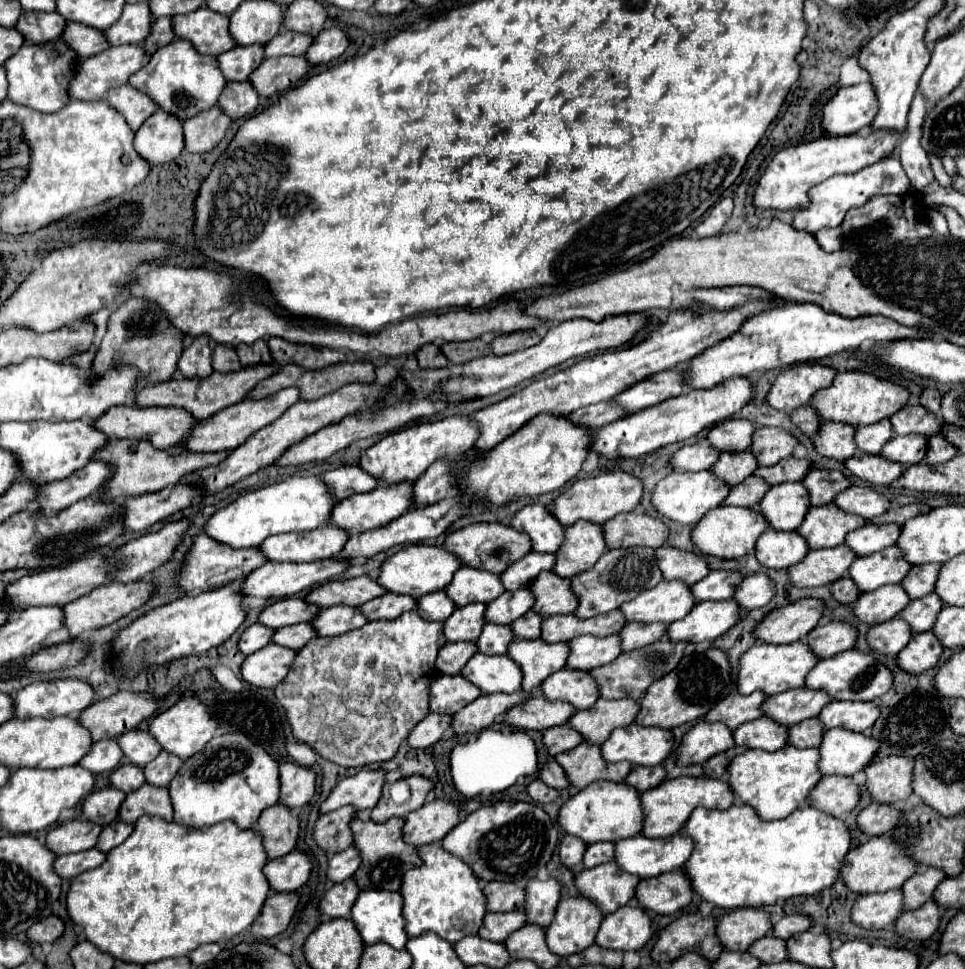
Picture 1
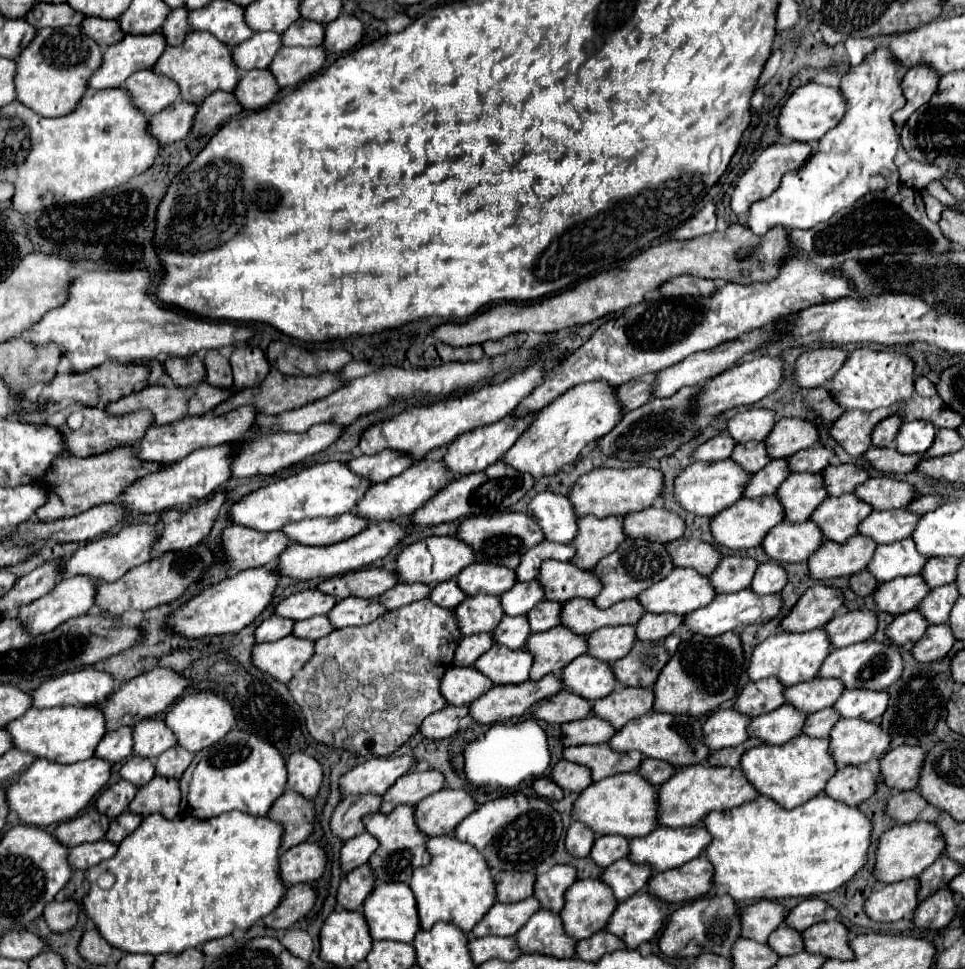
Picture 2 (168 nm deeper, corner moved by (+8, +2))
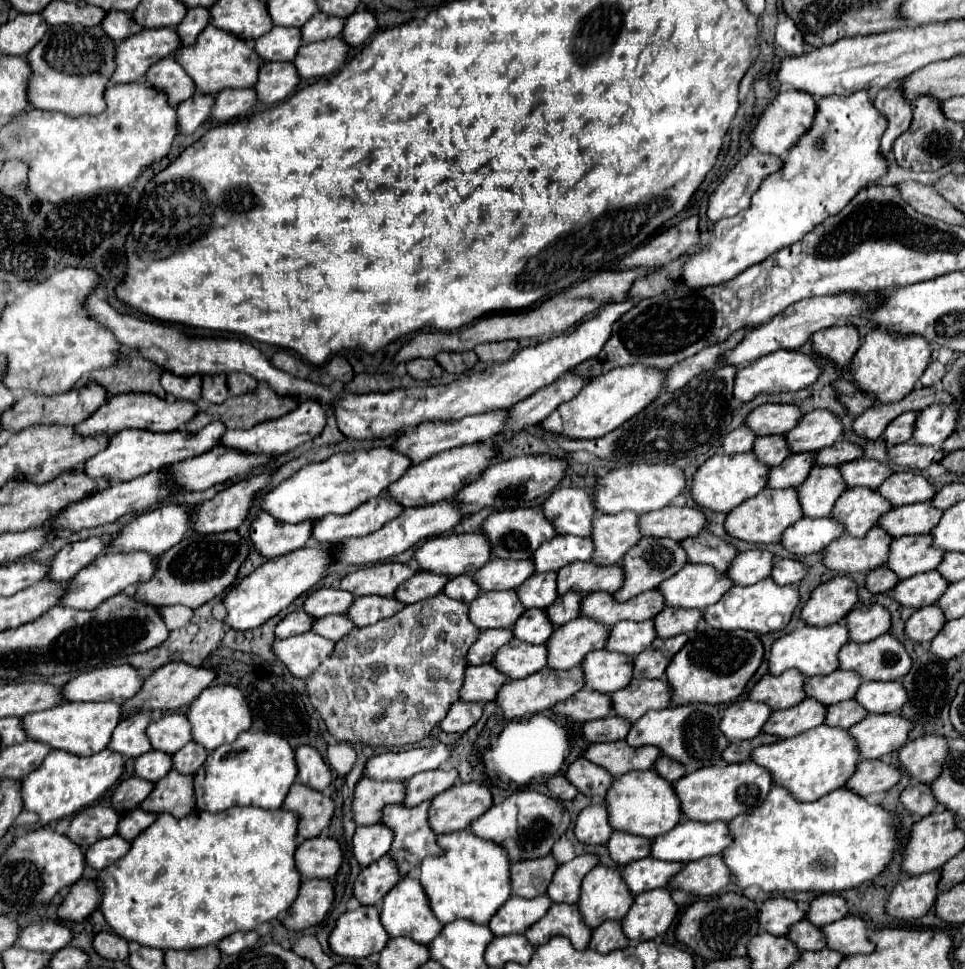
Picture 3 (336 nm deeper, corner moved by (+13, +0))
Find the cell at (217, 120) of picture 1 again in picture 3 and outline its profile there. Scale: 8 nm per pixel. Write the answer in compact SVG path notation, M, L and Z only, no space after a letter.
M253 88L247 90L221 90L215 96L215 106L213 106L213 118L215 120L233 120L257 106L257 92Z

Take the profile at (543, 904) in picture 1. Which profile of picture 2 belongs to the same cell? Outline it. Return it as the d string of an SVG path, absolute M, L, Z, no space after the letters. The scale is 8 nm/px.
M552 866L548 872L536 876L534 898L544 910L558 914L564 906L564 892L576 880L572 866Z

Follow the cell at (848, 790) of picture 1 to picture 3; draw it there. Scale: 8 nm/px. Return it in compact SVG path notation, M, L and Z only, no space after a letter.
M861 760L853 778L845 786L861 796L871 796L875 792L891 790L901 776L901 768L887 760Z

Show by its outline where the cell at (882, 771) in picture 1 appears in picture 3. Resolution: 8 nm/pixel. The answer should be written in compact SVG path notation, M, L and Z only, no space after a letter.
M921 736L907 742L899 750L899 766L911 778L917 778L923 784L931 784L937 774L941 774L941 766L945 766L945 758L949 754L949 744L945 736Z

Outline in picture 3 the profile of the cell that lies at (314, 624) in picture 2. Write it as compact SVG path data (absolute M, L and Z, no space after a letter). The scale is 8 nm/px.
M339 614L339 616L325 616L325 618L317 618L315 624L313 624L313 632L329 638L329 640L339 640L343 638L345 634L349 634L351 630L355 628L353 620L345 614Z

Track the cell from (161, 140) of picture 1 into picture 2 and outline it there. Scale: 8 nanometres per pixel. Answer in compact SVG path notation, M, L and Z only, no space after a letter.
M176 100L172 106L164 108L162 112L154 114L148 120L148 128L146 128L148 136L158 140L160 148L186 138L188 132L190 132L196 108L198 108L196 104Z

